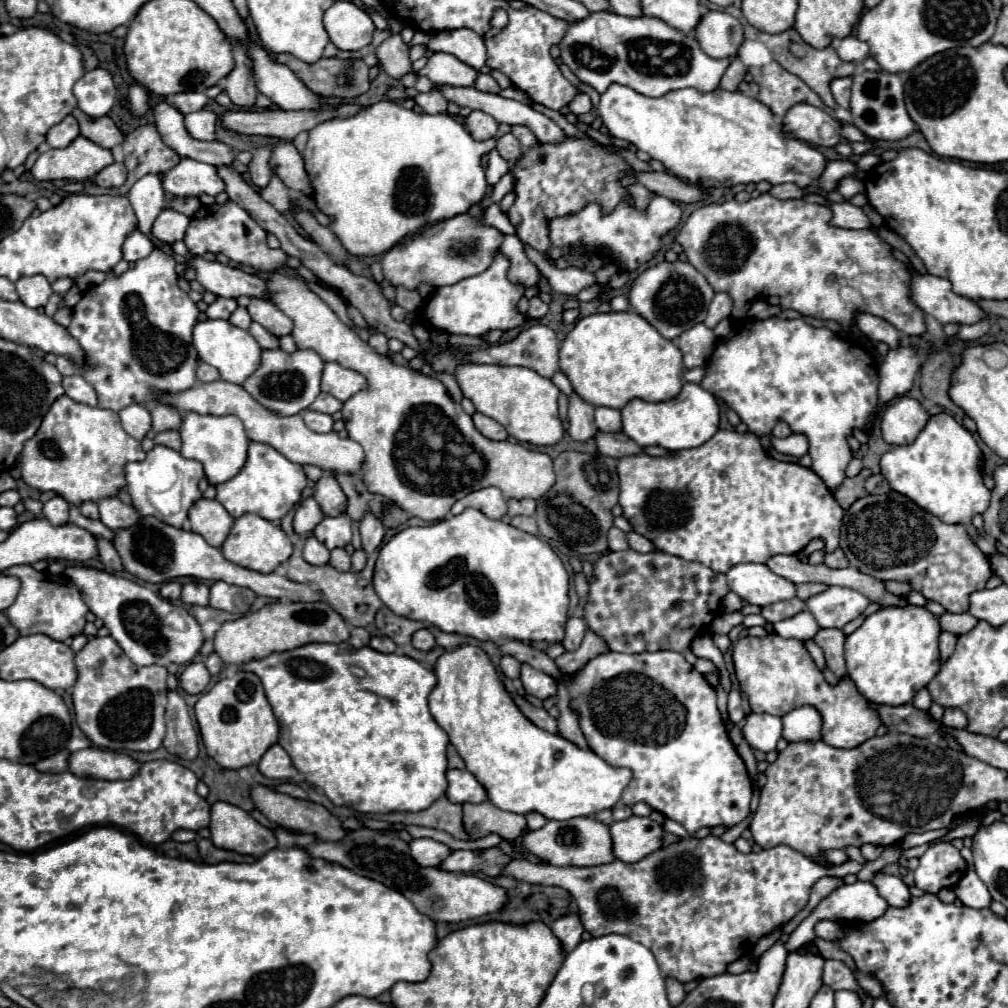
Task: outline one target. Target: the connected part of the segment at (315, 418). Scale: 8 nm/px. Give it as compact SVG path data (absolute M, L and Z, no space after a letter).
M304 410L302 412L302 418L306 422L306 426L314 432L330 432L332 430L332 416L328 414L322 414L322 412L314 412L314 410Z

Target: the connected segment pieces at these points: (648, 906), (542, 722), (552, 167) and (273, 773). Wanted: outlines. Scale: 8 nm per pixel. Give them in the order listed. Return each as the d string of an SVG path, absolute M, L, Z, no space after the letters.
M708 834L706 838L686 836L670 846L662 846L660 850L648 854L646 858L634 864L612 860L610 864L588 866L588 868L578 866L558 868L550 864L542 866L522 858L514 858L506 866L504 876L512 876L516 880L524 880L530 884L566 888L574 896L580 920L592 936L604 936L604 934L632 936L656 956L660 974L664 978L672 976L680 982L690 982L724 974L728 964L746 956L762 936L790 922L808 904L810 890L820 878L824 876L840 878L850 872L856 874L860 868L862 864L852 860L836 868L824 868L806 858L802 852L796 852L788 846L776 846L770 850L762 850L758 854L754 852L742 854L734 848L734 844L728 844L722 838Z
M514 696L514 702L518 704L520 712L522 712L528 720L532 720L538 728L542 728L542 730L546 730L546 732L552 732L552 734L558 732L558 722L556 722L556 718L552 718L544 708L532 706L532 704L530 704L528 700L524 700L522 696Z
M566 138L560 144L538 144L536 148L530 148L526 154L522 154L512 168L512 174L516 176L516 202L508 210L508 218L514 224L520 240L538 252L548 252L548 220L556 216L566 216L578 212L588 202L600 202L604 212L610 212L616 208L618 202L628 200L630 194L626 190L628 184L634 184L634 180L628 180L628 176L616 176L616 168L630 168L620 156L610 154L602 144L594 142L592 138Z
M274 744L266 750L266 754L262 756L258 768L264 776L278 778L278 780L290 780L298 774L298 770L294 768L290 756L286 754L286 750L280 744Z

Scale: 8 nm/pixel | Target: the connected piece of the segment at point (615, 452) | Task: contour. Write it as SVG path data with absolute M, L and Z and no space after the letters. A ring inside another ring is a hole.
M598 432L596 434L596 444L600 454L604 456L612 456L612 458L622 458L622 456L632 456L632 454L642 454L642 446L638 446L634 440L618 440L618 438L626 438L622 432Z

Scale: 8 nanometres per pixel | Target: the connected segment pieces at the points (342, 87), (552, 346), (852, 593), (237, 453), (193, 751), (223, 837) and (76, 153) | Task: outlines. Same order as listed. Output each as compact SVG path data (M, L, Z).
M278 54L276 62L288 66L302 82L304 86L308 86L314 94L324 96L324 98L340 98L340 100L352 100L364 92L368 92L370 88L370 80L368 80L368 66L364 60L356 60L356 58L320 58L314 64L302 62L298 58L294 58L292 54Z
M536 324L536 326L530 326L526 330L522 330L514 340L510 342L504 342L504 344L494 344L494 346L488 346L488 348L482 348L482 350L474 350L468 354L456 354L458 358L470 358L470 362L476 362L476 364L502 364L502 366L524 366L524 368L530 368L534 372L538 372L540 376L546 376L546 378L552 378L560 366L558 366L558 350L560 350L560 342L556 338L556 332L550 330L548 326L542 326L542 324Z
M830 586L826 592L810 596L806 608L822 628L844 628L866 610L868 602L864 594L852 588Z
M186 412L182 416L182 426L178 432L182 436L180 454L184 458L198 460L204 466L204 474L210 480L210 484L216 486L230 480L244 466L250 438L246 436L244 426L236 416L204 416L196 412Z
M174 690L168 692L166 728L168 728L164 738L166 750L182 760L194 760L198 756L198 734L192 726L186 702Z
M214 802L210 810L210 840L218 848L260 858L278 846L274 832L264 828L242 808L228 802Z
M78 136L62 150L46 150L32 166L36 180L88 180L112 164L112 152L96 142Z

